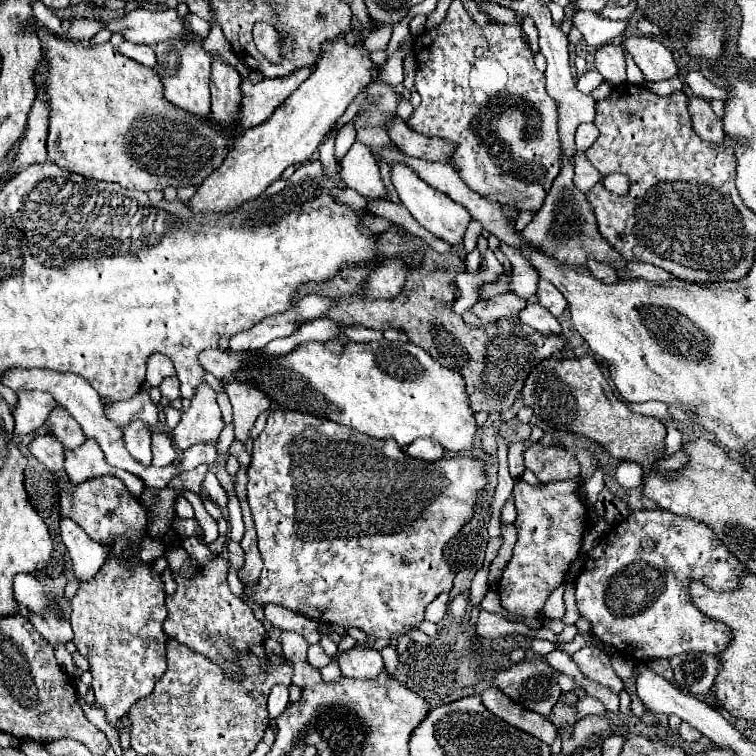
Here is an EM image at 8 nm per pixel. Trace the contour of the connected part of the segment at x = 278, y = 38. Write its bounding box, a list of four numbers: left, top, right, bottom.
[253,23,283,63]

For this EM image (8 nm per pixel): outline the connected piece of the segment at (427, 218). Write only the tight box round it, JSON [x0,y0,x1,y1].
[391,163,471,245]

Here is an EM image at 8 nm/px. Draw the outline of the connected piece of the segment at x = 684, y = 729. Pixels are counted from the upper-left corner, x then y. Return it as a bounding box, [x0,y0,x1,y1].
[679,723,701,743]

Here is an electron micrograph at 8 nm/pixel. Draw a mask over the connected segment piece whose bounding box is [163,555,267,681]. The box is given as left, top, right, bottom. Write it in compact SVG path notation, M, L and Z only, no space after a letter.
M217 555L207 563L199 563L189 559L193 575L187 579L179 571L173 571L173 579L177 589L173 595L167 597L167 619L163 623L163 631L167 637L195 649L197 653L209 657L215 665L223 669L223 675L231 681L241 681L243 669L239 667L239 655L249 653L253 645L263 645L267 641L267 629L261 621L255 619L247 601L235 597L229 591L227 575L229 575L229 561Z

